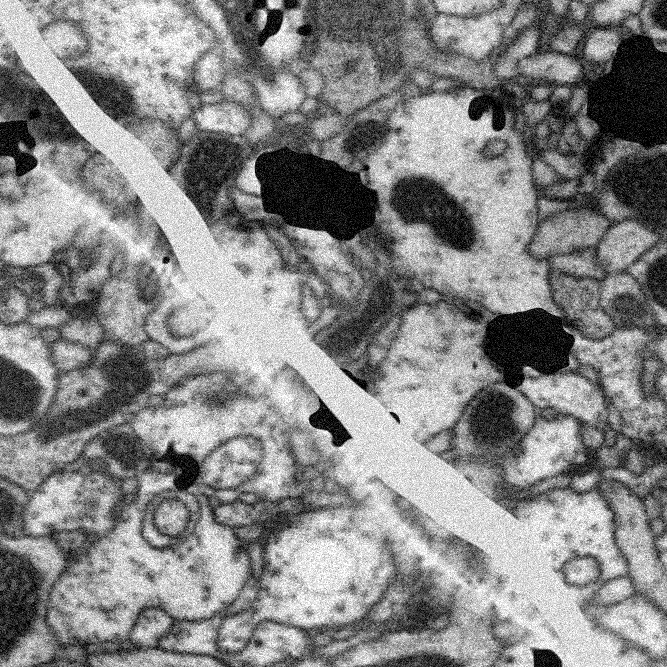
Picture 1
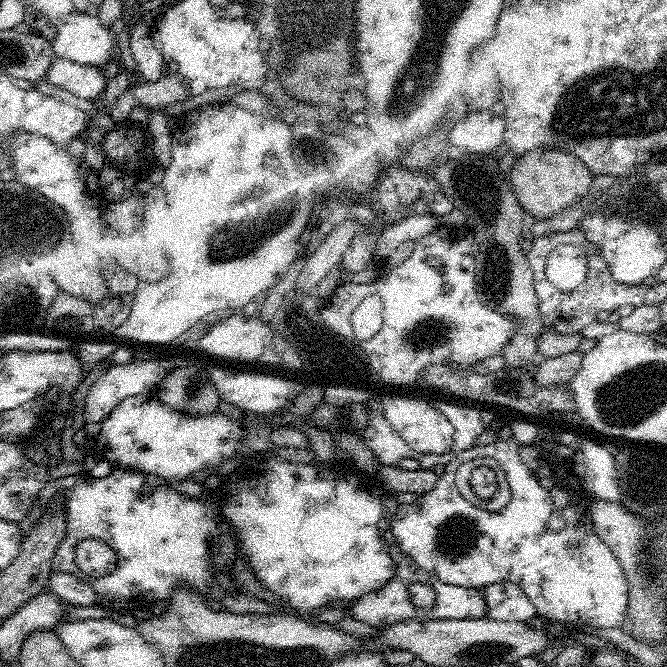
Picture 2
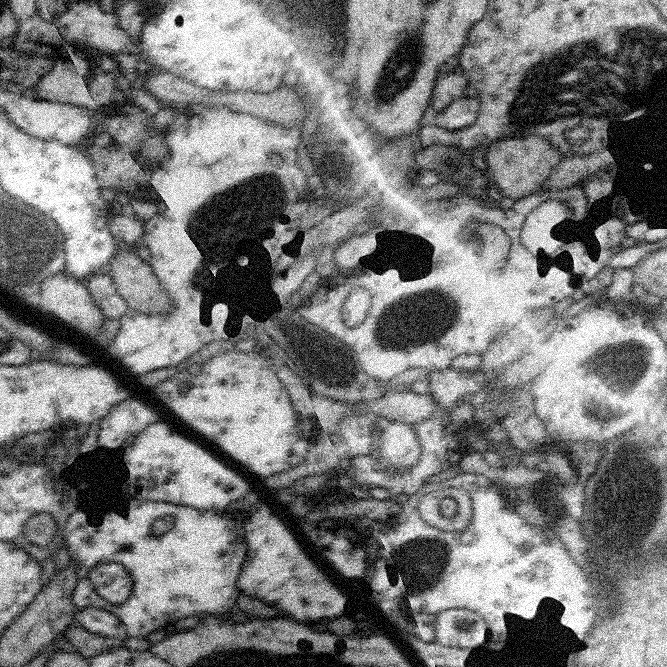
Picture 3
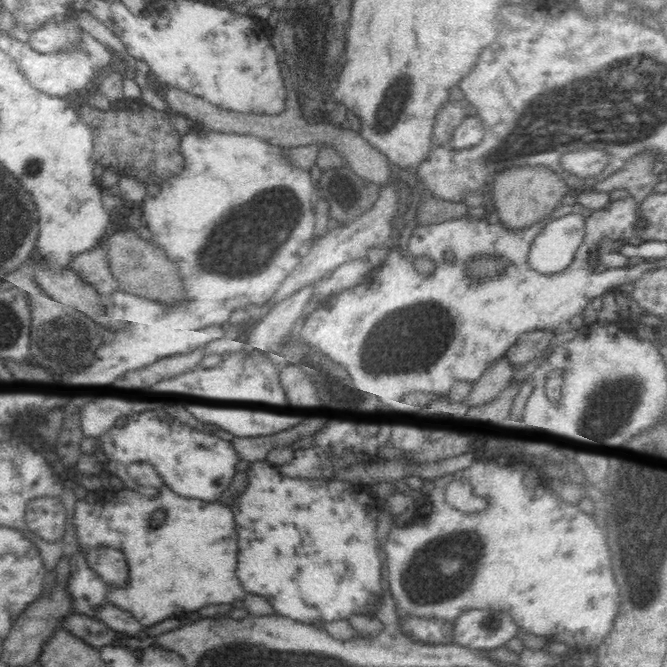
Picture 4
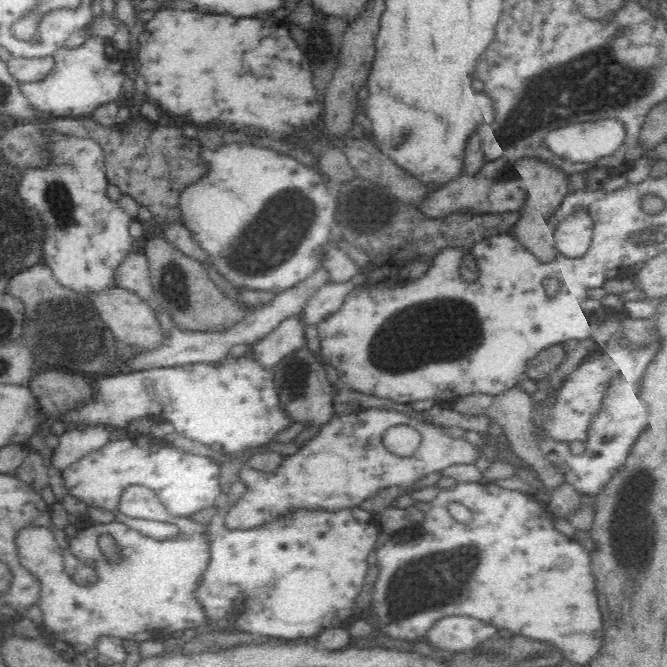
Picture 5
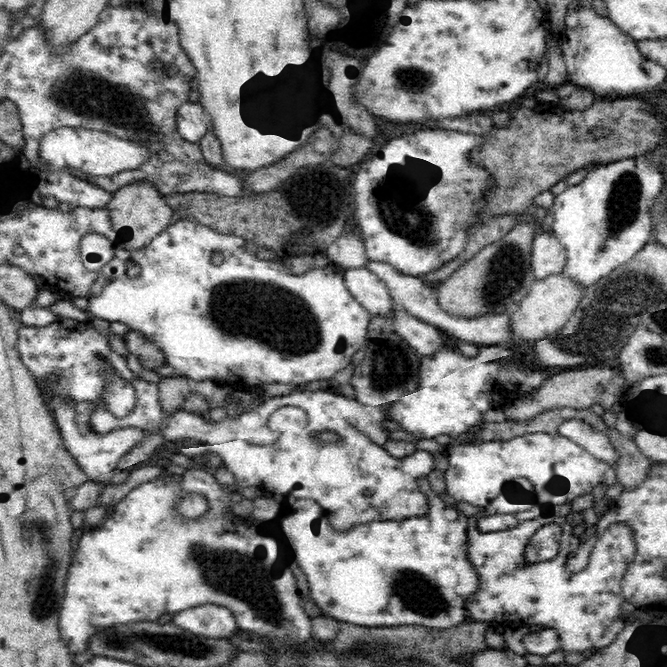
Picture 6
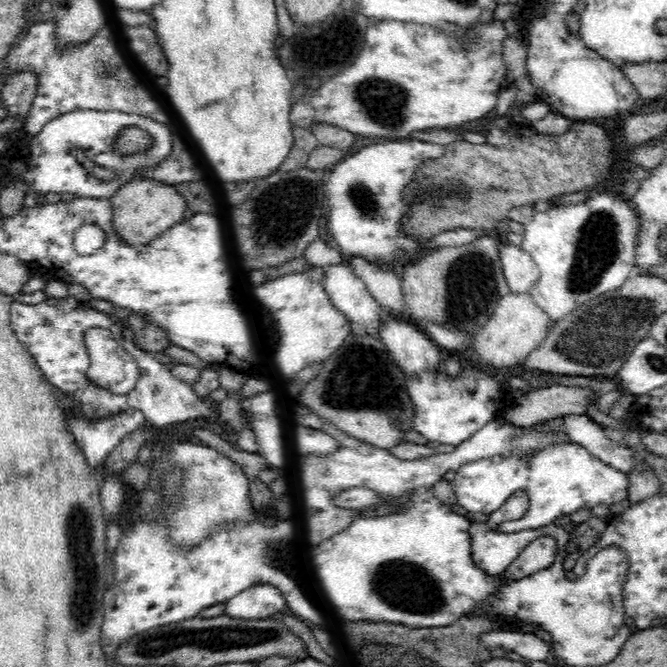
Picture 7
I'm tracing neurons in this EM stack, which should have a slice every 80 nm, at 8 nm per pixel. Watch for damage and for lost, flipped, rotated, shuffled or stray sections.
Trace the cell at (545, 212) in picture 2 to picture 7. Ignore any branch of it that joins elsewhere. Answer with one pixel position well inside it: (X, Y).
(144, 209)

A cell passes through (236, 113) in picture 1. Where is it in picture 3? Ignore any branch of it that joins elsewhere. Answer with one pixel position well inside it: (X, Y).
(461, 114)

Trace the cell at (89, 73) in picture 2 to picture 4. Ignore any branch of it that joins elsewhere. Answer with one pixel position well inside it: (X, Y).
(54, 38)

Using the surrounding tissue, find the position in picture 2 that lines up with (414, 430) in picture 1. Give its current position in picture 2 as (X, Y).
(268, 406)

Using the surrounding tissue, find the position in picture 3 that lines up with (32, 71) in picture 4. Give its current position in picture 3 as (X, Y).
(29, 118)

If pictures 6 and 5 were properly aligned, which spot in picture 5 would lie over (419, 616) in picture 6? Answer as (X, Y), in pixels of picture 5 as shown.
(241, 626)

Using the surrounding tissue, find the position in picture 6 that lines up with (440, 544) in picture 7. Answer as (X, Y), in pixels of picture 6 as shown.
(445, 545)

